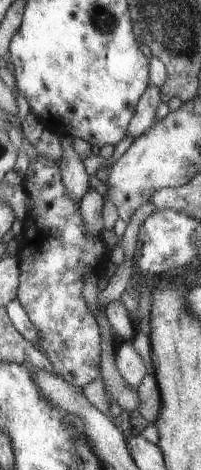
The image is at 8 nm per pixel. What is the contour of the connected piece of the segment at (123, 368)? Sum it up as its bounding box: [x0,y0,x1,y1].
[114,341,147,388]

